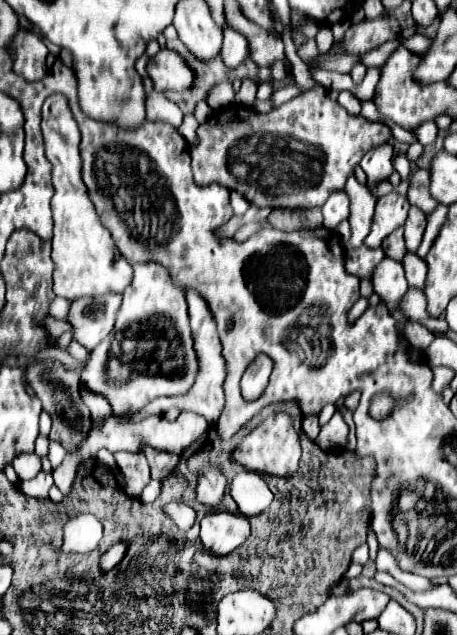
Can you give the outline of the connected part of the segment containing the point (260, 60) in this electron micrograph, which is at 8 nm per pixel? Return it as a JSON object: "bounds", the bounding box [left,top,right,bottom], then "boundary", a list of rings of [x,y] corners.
{"bounds":[229,17,291,67],"boundary":[[[237,17],[235,21],[229,21],[229,25],[235,31],[239,31],[241,35],[245,35],[245,39],[249,41],[251,59],[259,67],[267,67],[273,61],[282,61],[285,65],[291,67],[290,61],[283,51],[283,41],[281,39],[277,39],[275,35],[269,37],[263,27],[257,27],[255,23],[249,23],[245,17]]]}

